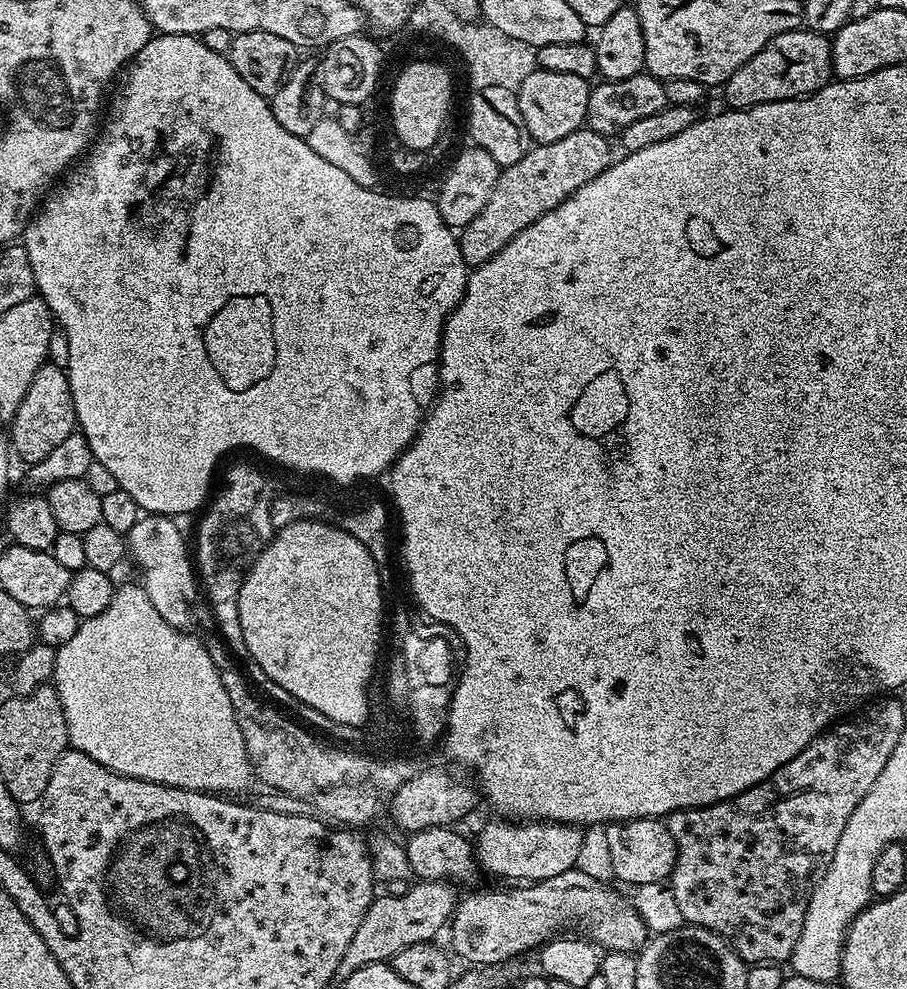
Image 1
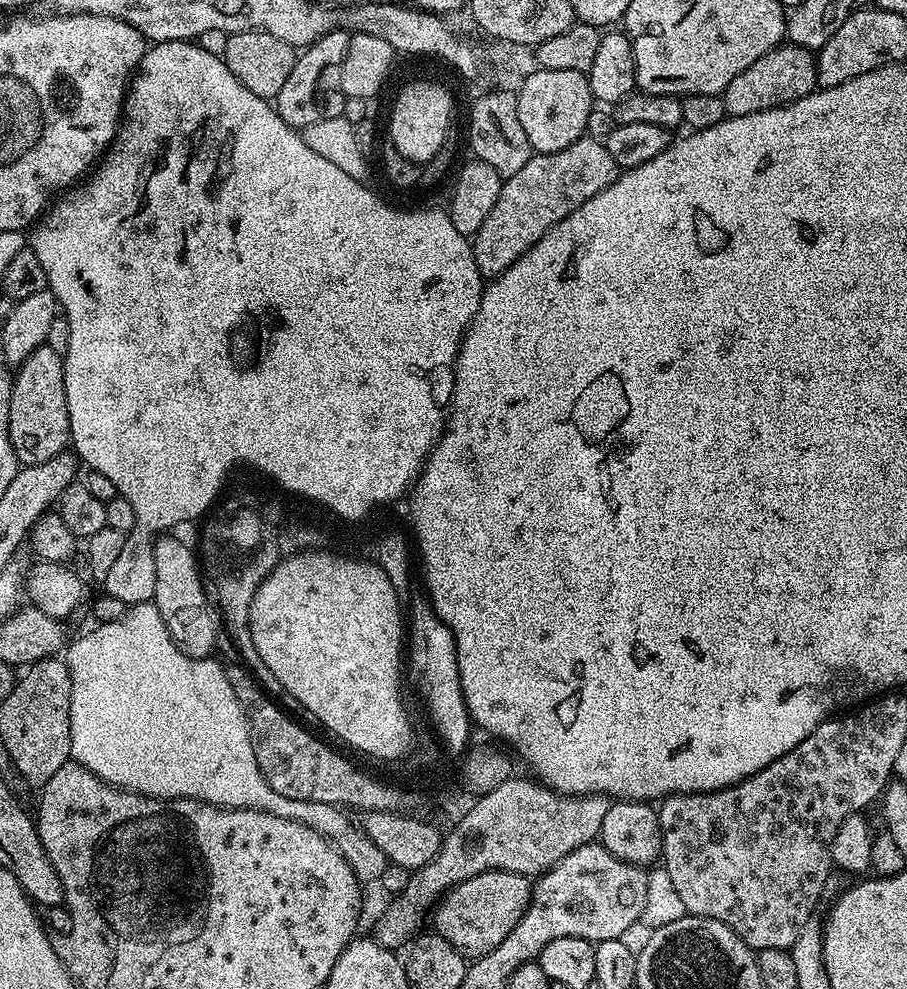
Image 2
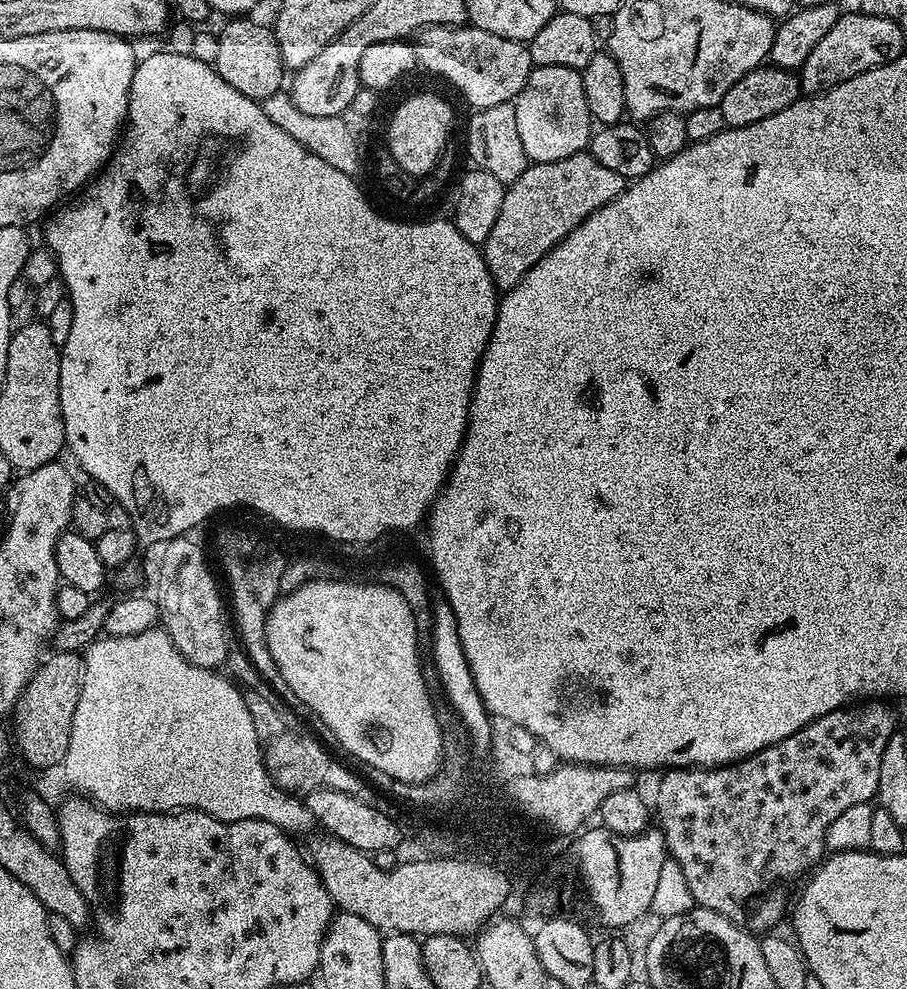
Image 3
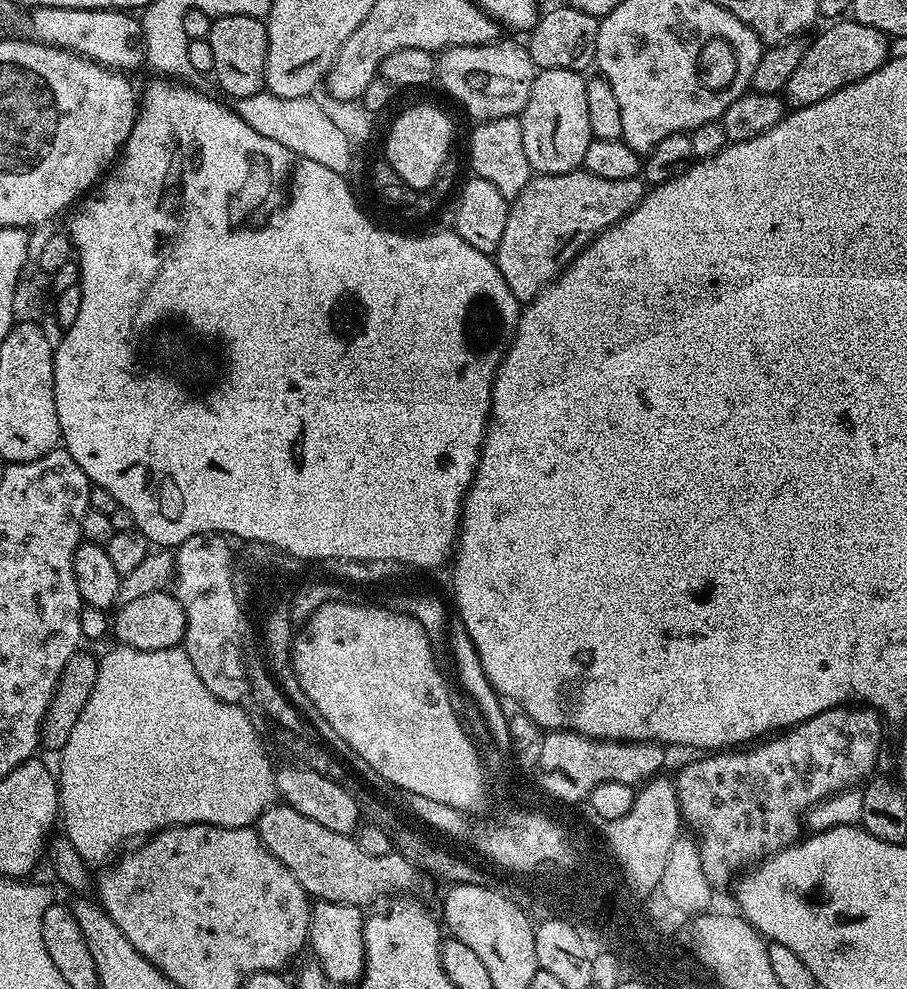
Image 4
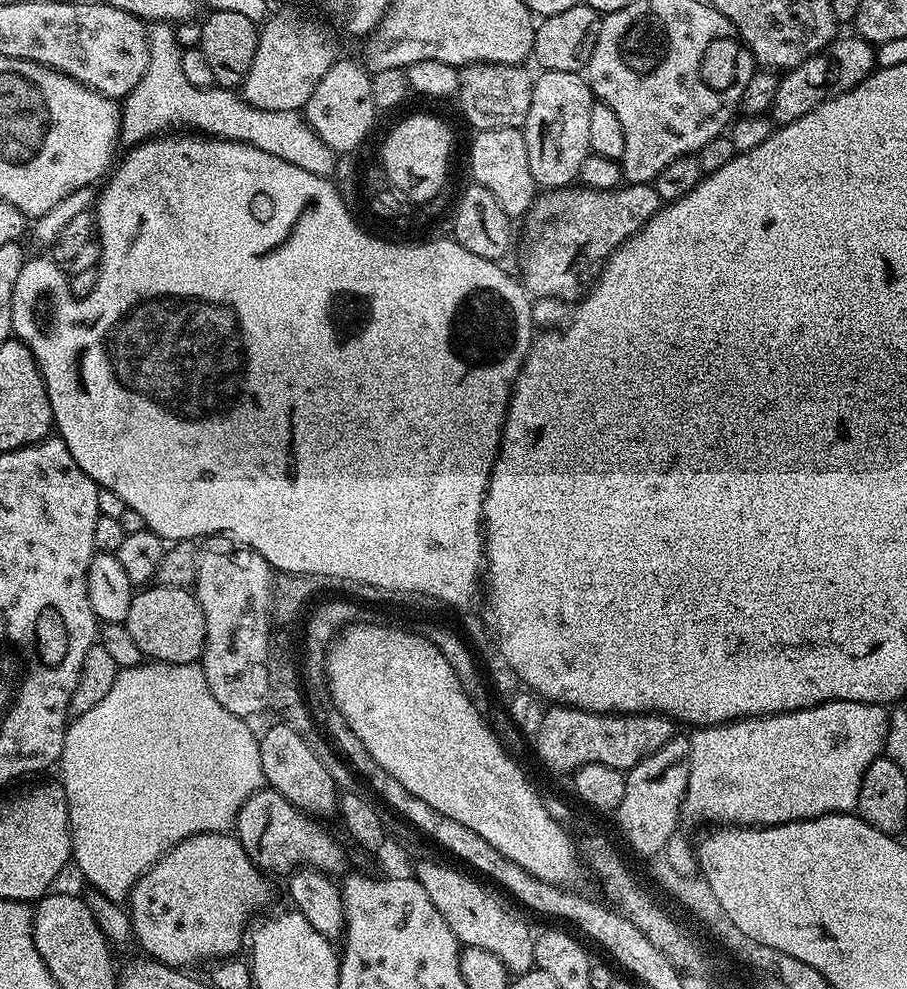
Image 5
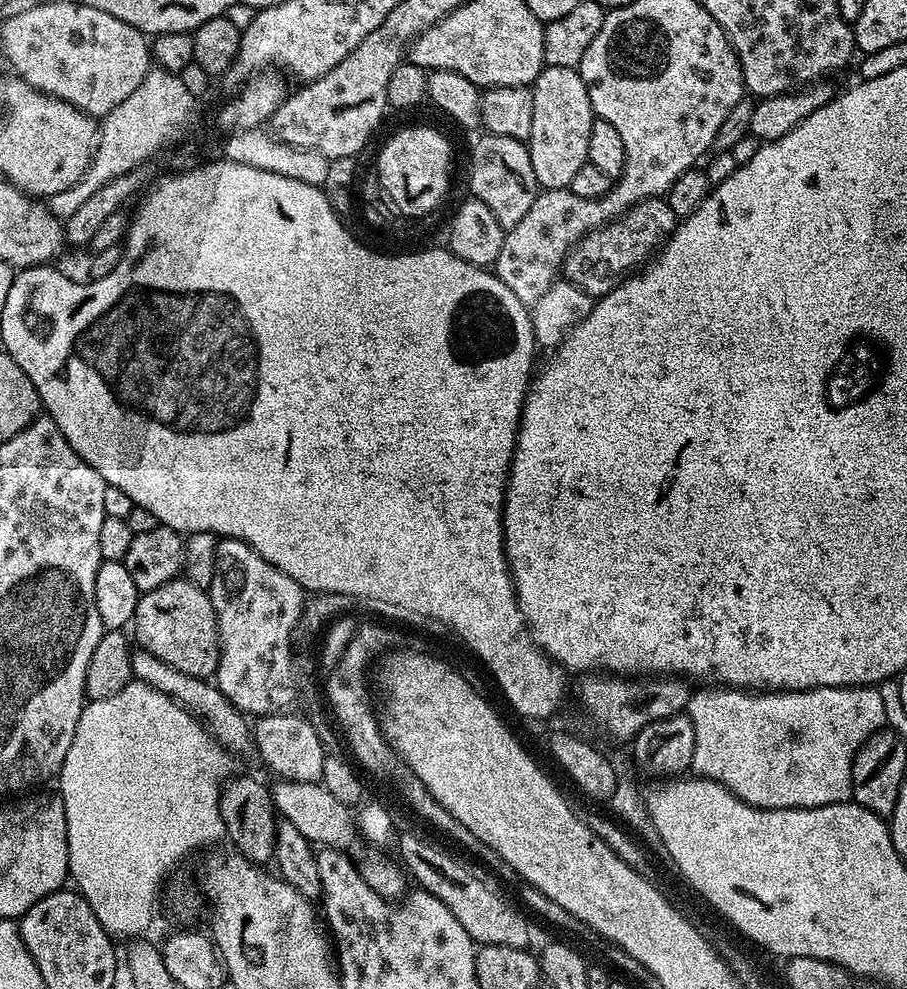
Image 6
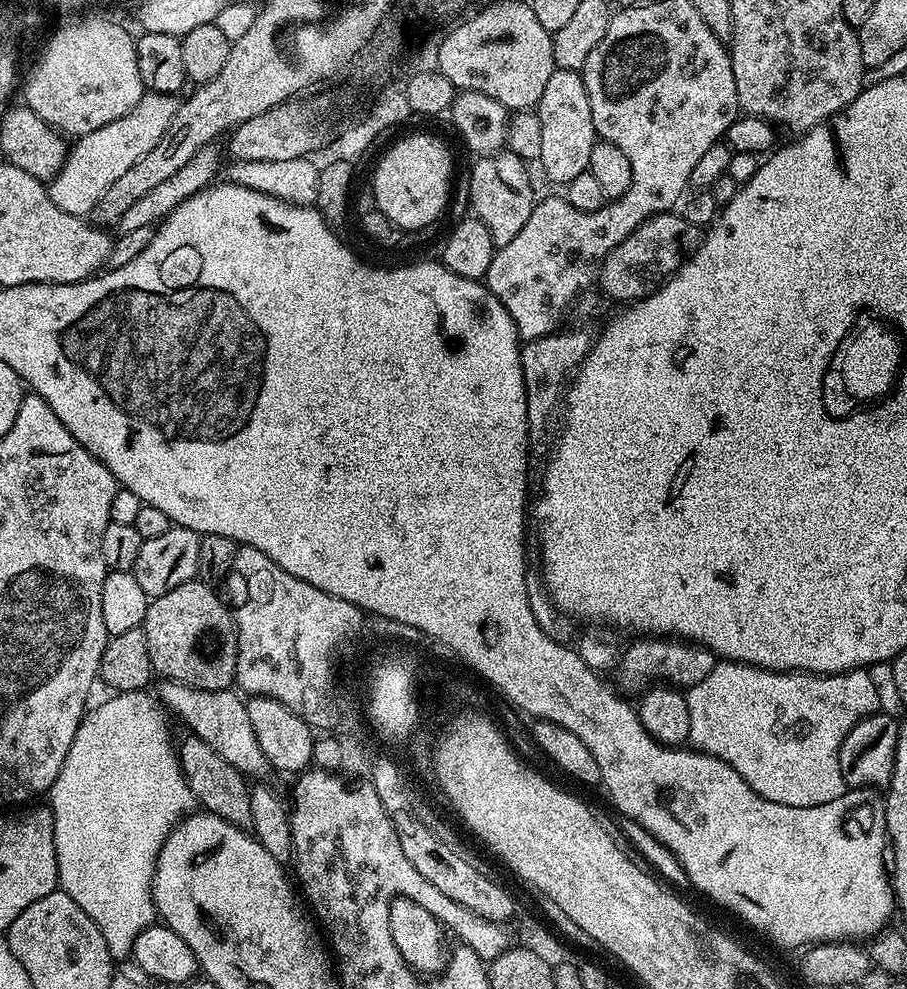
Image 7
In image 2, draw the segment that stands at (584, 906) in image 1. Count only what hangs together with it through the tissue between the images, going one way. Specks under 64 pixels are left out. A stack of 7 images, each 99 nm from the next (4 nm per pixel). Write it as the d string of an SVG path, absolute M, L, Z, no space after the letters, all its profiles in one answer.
M483 872L463 880L461 884L456 884L443 893L431 913L430 924L432 920L433 926L436 927L433 928L435 935L446 938L446 942L464 953L465 957L485 956L487 952L494 950L494 946L498 946L498 942L502 942L502 938L506 938L506 934L510 934L510 930L514 930L514 926L518 926L522 914L528 908L530 897L532 884L529 877L519 876L517 872Z

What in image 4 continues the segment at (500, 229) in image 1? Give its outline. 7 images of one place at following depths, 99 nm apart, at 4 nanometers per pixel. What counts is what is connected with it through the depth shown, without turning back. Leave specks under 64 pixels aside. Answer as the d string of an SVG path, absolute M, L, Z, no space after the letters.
M583 170L567 172L566 174L554 174L553 176L533 175L532 181L525 186L522 194L518 194L516 199L508 205L508 217L506 218L506 227L502 230L502 242L498 242L498 250L494 253L494 259L498 270L502 274L502 278L506 278L506 286L510 286L510 294L514 294L514 298L521 302L531 302L534 297L543 290L551 280L556 279L557 275L564 271L583 248L588 247L592 243L594 237L600 235L601 232L616 224L626 214L630 214L639 206L646 191L646 184L640 176L634 178L621 178L619 182L614 182L614 178L598 178L598 174L590 174Z

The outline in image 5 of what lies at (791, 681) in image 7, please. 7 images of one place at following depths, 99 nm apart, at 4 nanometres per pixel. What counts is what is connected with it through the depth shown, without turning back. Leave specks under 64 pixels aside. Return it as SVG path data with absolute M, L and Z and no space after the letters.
M827 700L818 706L799 708L793 712L777 712L775 716L749 716L742 720L730 720L727 724L709 724L695 729L690 736L690 758L688 759L688 792L684 795L682 816L687 820L700 820L709 816L712 822L731 822L736 826L767 826L785 824L795 820L817 820L835 812L851 813L856 808L862 778L866 770L886 752L888 718L890 712L885 705L854 702L853 700Z

